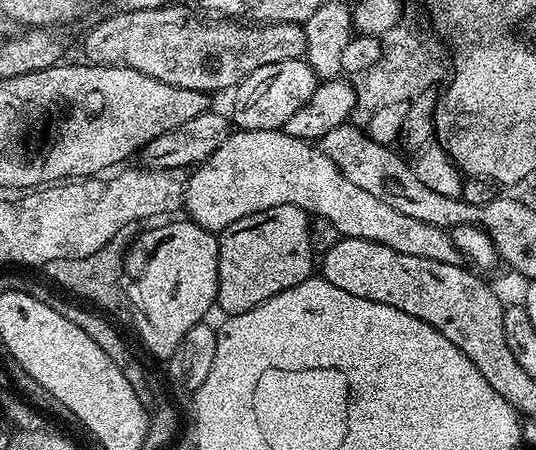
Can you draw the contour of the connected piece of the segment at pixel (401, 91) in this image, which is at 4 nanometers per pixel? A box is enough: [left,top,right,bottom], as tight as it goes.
[354,23,443,114]

